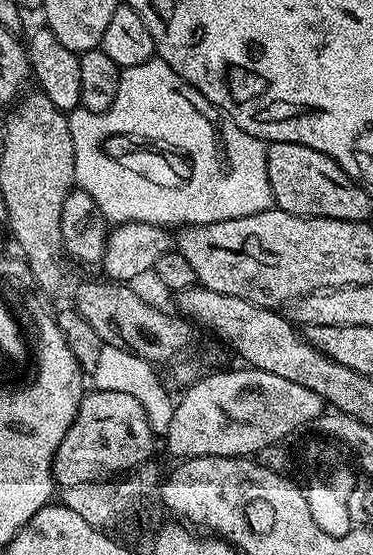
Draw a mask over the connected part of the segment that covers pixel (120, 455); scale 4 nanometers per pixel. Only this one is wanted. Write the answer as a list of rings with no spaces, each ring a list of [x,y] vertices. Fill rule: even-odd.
[[[94,388],[86,392],[79,403],[79,411],[67,431],[63,435],[63,443],[59,443],[59,451],[53,456],[53,479],[58,486],[71,484],[87,484],[96,482],[97,465],[109,473],[121,473],[124,469],[133,471],[138,466],[144,465],[153,457],[153,441],[155,434],[151,423],[148,421],[147,411],[143,404],[134,395],[127,395],[118,391],[105,391]]]

